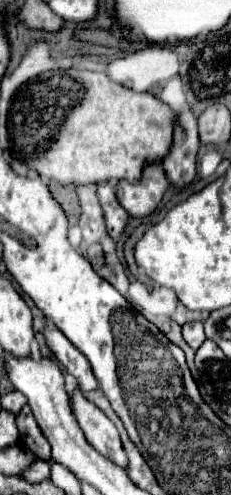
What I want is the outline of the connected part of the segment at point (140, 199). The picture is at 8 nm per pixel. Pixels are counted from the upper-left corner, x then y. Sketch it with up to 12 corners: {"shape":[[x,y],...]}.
{"shape":[[161,160],[145,162],[137,184],[119,180],[117,200],[129,214],[151,214],[167,178]]}

